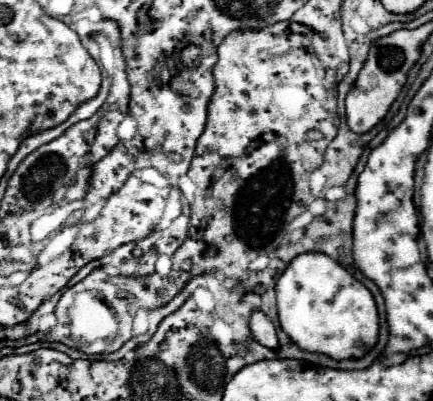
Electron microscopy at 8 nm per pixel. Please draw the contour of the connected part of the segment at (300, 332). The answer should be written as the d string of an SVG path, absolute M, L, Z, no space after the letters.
M317 251L297 255L275 285L281 329L305 351L323 353L337 361L363 357L379 335L373 295L333 257Z

